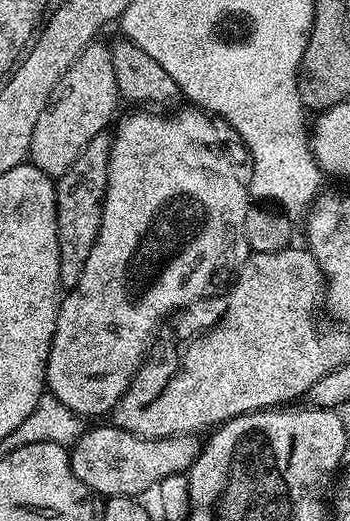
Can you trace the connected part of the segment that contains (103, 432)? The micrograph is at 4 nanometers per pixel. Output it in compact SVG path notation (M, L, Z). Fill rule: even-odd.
M114 425L95 427L84 430L77 442L69 448L71 468L86 485L88 492L95 491L102 497L112 495L142 496L142 491L149 492L158 487L163 478L170 474L190 471L199 456L201 439L198 434L174 435L168 439L142 439L125 429Z

